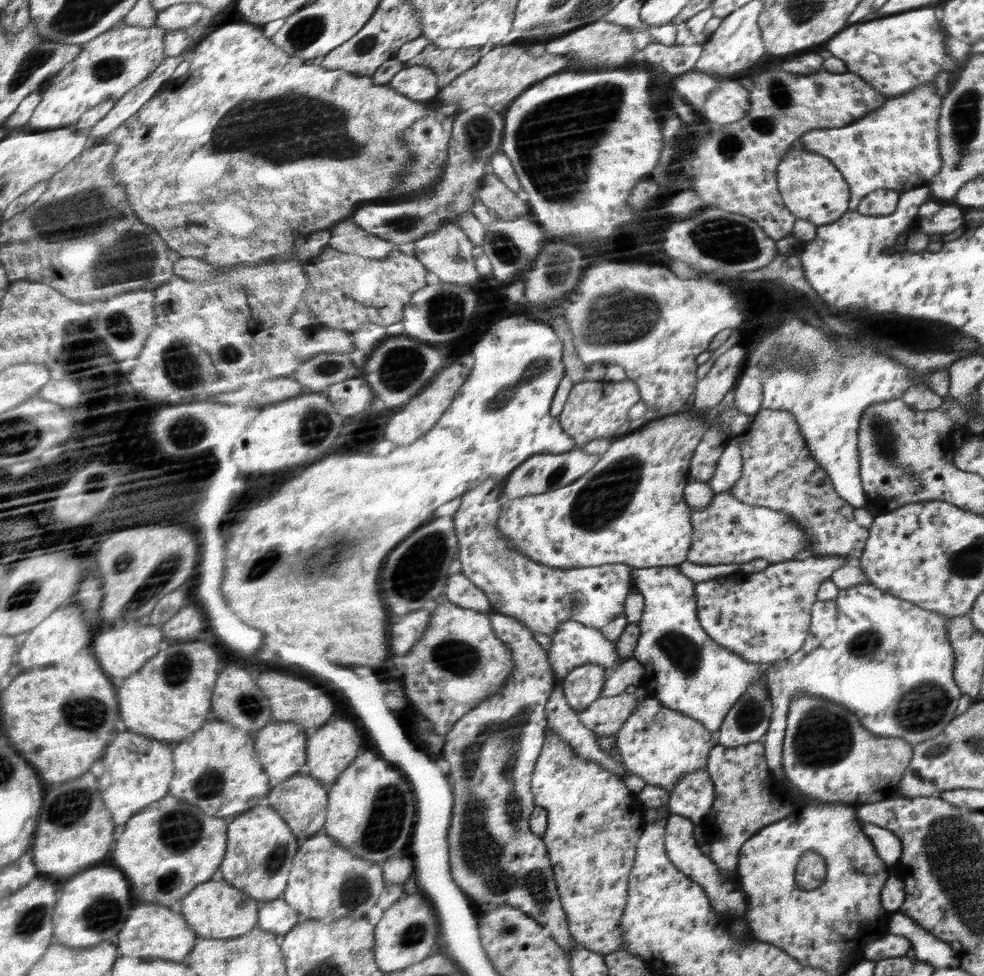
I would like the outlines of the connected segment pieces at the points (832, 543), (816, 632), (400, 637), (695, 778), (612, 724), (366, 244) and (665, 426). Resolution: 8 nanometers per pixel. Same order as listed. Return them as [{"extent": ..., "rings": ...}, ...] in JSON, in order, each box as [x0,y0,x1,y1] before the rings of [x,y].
[{"extent":[730,406,870,565],"rings":[[[761,406],[751,414],[749,425],[738,437],[743,474],[730,487],[730,500],[782,512],[808,537],[805,557],[839,557],[846,565],[857,565],[864,556],[870,530],[855,522],[855,508],[835,492],[825,468],[812,460],[795,416],[788,411]]]},{"extent":[792,599,837,660],"rings":[[[818,599],[814,602],[810,610],[809,636],[804,640],[802,648],[792,654],[792,660],[800,660],[820,646],[820,643],[835,630],[836,617],[837,604],[834,600],[820,601]]]},{"extent":[389,609,432,656],"rings":[[[422,609],[394,618],[389,634],[392,656],[404,656],[410,652],[414,642],[419,641],[423,633],[427,631],[428,619],[431,616],[432,610]]]},{"extent":[668,770,714,825],"rings":[[[696,770],[680,777],[672,789],[668,810],[672,814],[688,817],[696,825],[706,823],[706,816],[712,810],[714,784],[706,770]]]},{"extent":[578,685,646,736],"rings":[[[639,685],[632,694],[622,692],[610,698],[598,697],[586,710],[578,713],[578,718],[598,736],[613,736],[624,726],[632,711],[636,711],[636,705],[646,694],[646,687]]]},{"extent":[328,219,397,259],"rings":[[[350,219],[338,222],[330,231],[328,246],[337,248],[340,252],[352,252],[353,255],[368,259],[384,259],[392,249],[397,247],[374,233],[364,231]]]},{"extent":[498,410,716,570],"rings":[[[682,410],[680,413],[674,413],[661,419],[654,418],[652,421],[646,422],[639,430],[630,431],[624,434],[623,438],[611,442],[610,447],[604,454],[600,455],[599,462],[591,468],[580,479],[568,486],[557,488],[554,491],[526,496],[513,500],[503,500],[501,502],[502,511],[499,513],[498,530],[499,534],[508,538],[508,548],[512,548],[514,553],[523,555],[526,559],[535,561],[548,569],[571,570],[576,568],[600,567],[606,564],[623,563],[628,564],[634,569],[644,569],[653,567],[678,567],[687,561],[688,552],[692,546],[692,536],[694,530],[691,526],[691,510],[684,501],[684,488],[686,482],[690,480],[692,454],[702,440],[702,436],[712,428],[712,424],[716,422],[716,417],[711,421],[704,419],[704,415],[698,411]]]}]

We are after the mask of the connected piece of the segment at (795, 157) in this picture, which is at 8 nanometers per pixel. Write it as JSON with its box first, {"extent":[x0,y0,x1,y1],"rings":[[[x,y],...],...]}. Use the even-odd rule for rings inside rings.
{"extent":[778,145,850,226],"rings":[[[793,145],[778,168],[778,187],[783,203],[796,218],[813,222],[816,226],[834,223],[850,210],[850,184],[829,158],[802,150]]]}

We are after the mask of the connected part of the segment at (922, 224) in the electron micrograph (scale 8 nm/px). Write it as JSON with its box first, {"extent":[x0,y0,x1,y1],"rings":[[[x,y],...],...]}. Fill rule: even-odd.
{"extent":[913,203,965,234],"rings":[[[944,203],[942,210],[931,219],[917,220],[913,233],[922,232],[922,234],[946,234],[954,232],[960,228],[965,220],[963,218],[964,209],[953,203]]]}

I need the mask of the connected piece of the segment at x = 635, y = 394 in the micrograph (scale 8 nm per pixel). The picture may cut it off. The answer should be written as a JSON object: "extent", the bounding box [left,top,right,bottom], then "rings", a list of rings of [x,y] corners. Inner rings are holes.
{"extent":[557,379,640,448],"rings":[[[630,379],[622,382],[605,380],[588,380],[574,384],[564,408],[557,419],[564,432],[568,433],[576,448],[582,448],[586,443],[595,438],[610,439],[622,424],[628,422],[630,408],[640,402],[640,393],[637,384]]]}

